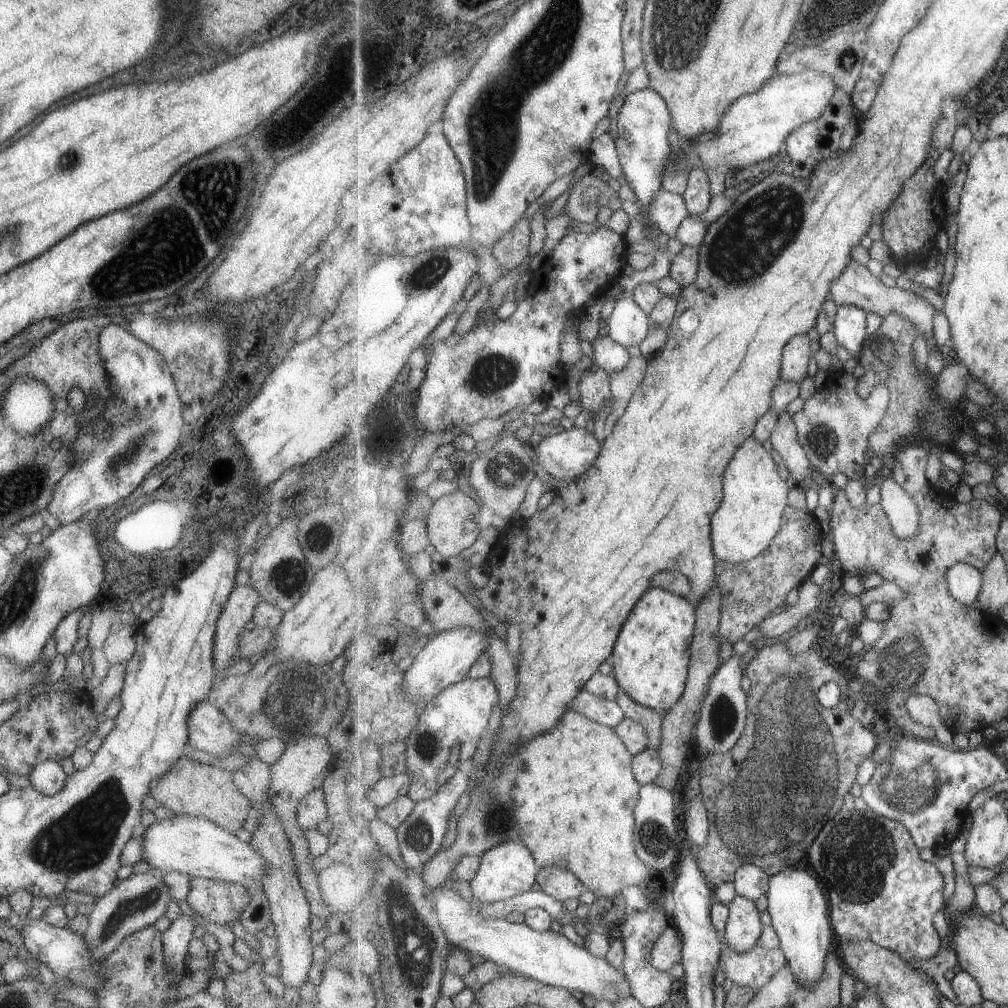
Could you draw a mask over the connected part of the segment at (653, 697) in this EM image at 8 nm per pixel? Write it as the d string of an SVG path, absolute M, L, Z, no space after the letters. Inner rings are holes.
M651 587L640 598L625 621L612 654L615 678L633 701L664 715L684 695L696 620L696 608L688 599L666 588Z

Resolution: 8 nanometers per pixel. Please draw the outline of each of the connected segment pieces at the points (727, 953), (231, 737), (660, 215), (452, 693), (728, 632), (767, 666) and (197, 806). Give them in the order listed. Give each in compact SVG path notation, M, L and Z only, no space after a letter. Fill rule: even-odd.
M758 944L750 953L739 954L725 948L720 966L725 969L726 976L734 985L748 986L756 991L761 990L786 964L787 957L779 947L766 949Z
M203 699L194 704L187 715L186 725L189 749L201 750L215 756L227 752L237 743L242 743L242 735L226 722L221 712L209 700Z
M661 189L654 194L648 206L648 213L663 233L674 237L690 212L683 195Z
M467 676L428 702L418 725L405 740L408 746L405 774L412 780L407 796L417 803L431 798L457 774L461 765L477 752L479 740L499 702L500 690L492 676L484 679Z
M785 509L784 523L769 548L759 556L742 563L716 561L716 578L722 590L722 621L720 634L729 645L738 643L747 632L762 623L765 617L787 606L789 592L809 579L811 572L823 558L823 538L820 520L812 511Z
M787 642L784 644L771 645L764 647L756 657L746 666L745 674L751 682L748 694L748 723L739 739L739 742L729 751L723 754L709 753L705 755L705 760L702 762L699 770L700 785L702 786L703 798L708 810L709 822L709 842L705 846L695 846L691 844L691 852L695 861L699 863L699 868L706 876L709 884L713 888L719 887L720 884L734 881L736 872L745 863L753 863L761 868L770 876L777 875L787 867L794 865L805 864L808 855L808 850L811 848L813 841L817 835L823 830L825 824L832 820L832 818L844 808L845 796L851 792L859 766L863 764L863 760L870 758L871 754L877 750L877 742L875 742L876 735L868 730L867 727L861 726L854 716L851 716L850 710L847 709L845 700L850 696L849 681L847 676L843 676L833 664L829 664L826 659L821 658L818 647L811 646L804 650L800 656L794 655L788 648ZM827 682L835 682L841 688L841 700L838 705L832 709L827 709L821 705L817 694L819 690L827 684Z
M186 752L177 758L175 764L152 780L148 794L160 805L167 807L175 815L191 815L209 820L214 825L232 833L241 829L241 822L252 815L250 802L233 784L230 772L212 764L201 764L192 760Z

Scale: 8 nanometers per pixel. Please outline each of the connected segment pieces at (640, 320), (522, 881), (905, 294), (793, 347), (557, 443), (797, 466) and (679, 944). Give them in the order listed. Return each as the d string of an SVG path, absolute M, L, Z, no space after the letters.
M617 297L608 321L608 334L623 346L640 346L650 331L650 314L642 309L633 298Z
M507 841L496 847L490 848L481 856L482 863L477 876L470 882L474 898L484 903L498 903L499 901L530 891L533 884L538 882L537 873L540 866L536 857L525 844L519 841Z
M851 259L849 266L845 267L845 270L833 282L830 298L838 305L855 305L867 312L874 312L882 317L897 312L897 314L907 317L914 322L918 334L924 335L928 339L929 350L935 348L935 336L933 336L933 316L937 312L935 306L911 291L885 286L878 276L871 274L871 270L866 265Z
M795 336L785 348L782 378L785 381L801 381L809 376L809 362L811 362L811 338Z
M585 427L551 435L541 441L538 459L552 477L575 480L587 472L600 455L603 442Z
M785 412L780 416L770 439L789 470L790 481L794 484L806 483L812 464L801 444L793 413Z
M674 923L669 924L669 926L663 931L660 939L656 942L656 947L652 952L652 963L663 971L668 971L677 966L677 964L683 964L684 959L684 938L682 937L682 932L678 926Z

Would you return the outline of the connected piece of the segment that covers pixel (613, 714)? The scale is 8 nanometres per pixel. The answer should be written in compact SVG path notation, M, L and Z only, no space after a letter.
M585 690L570 704L569 709L588 716L595 722L616 728L625 719L625 714L616 699L607 700Z

